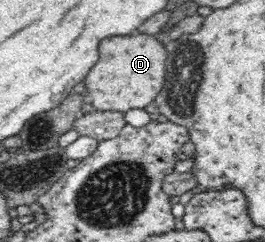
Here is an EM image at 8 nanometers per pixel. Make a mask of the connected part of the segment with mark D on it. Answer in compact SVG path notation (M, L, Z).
M157 35L111 37L101 45L101 61L87 75L87 91L99 111L124 114L131 109L145 109L161 93L167 75L167 53Z

